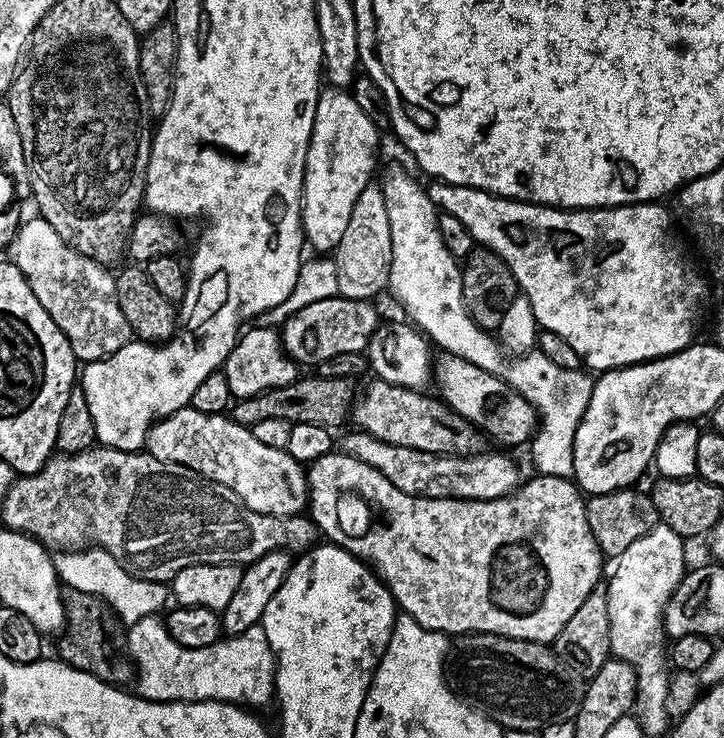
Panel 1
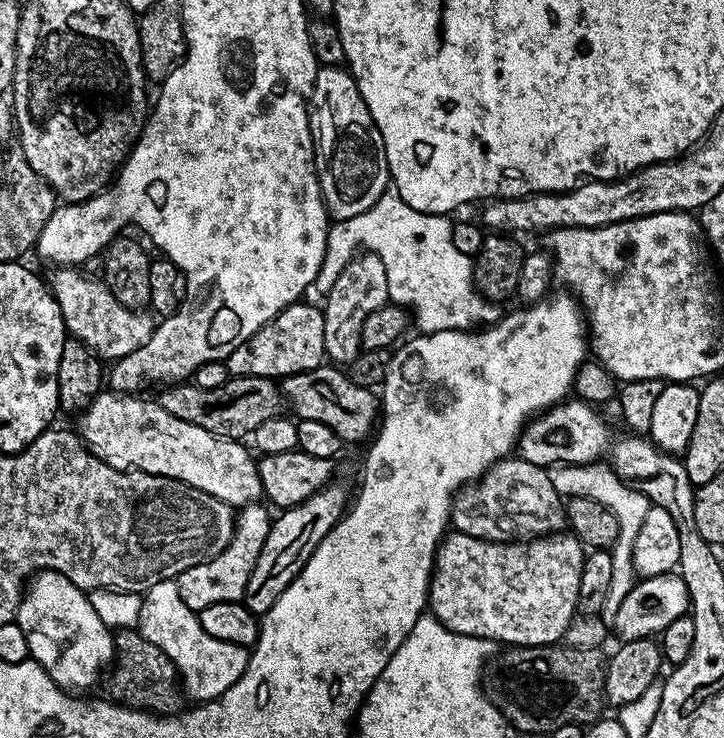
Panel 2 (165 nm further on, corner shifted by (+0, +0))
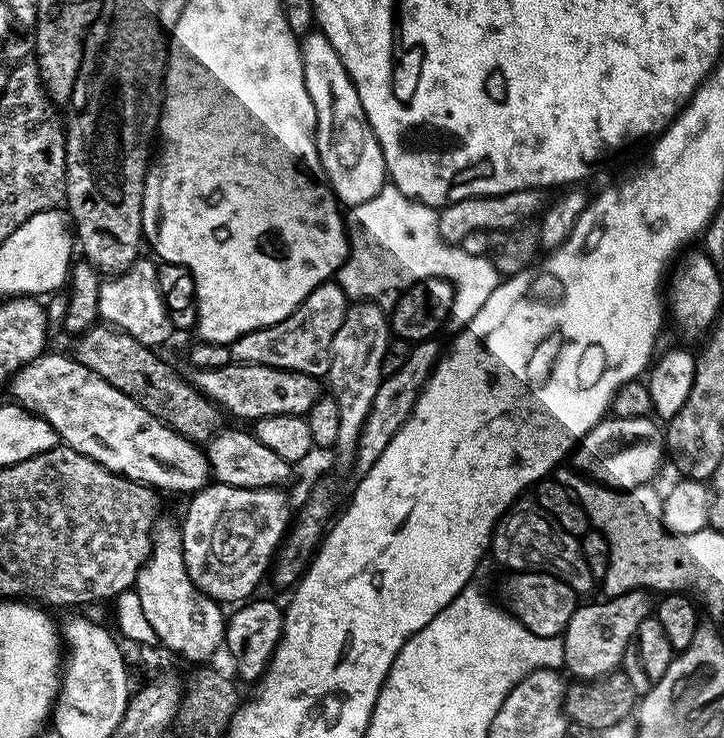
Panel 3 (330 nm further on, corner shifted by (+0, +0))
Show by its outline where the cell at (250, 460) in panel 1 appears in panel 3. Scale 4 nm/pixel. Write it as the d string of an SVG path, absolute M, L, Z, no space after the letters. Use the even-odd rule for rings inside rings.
M45 354L21 368L10 381L11 399L27 412L40 416L59 434L67 447L78 450L86 458L106 466L111 472L147 484L153 490L165 488L168 492L195 494L210 480L210 469L206 463L206 452L197 441L178 435L169 424L163 424L150 410L142 410L134 398L122 394L110 382L106 382L94 370L79 364L71 355L51 356Z

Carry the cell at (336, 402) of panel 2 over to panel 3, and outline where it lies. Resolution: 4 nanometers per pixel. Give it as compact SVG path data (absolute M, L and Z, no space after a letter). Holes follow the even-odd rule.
M233 362L226 366L218 366L214 370L197 368L191 373L190 379L192 385L203 396L216 403L217 408L227 415L229 412L230 415L249 422L267 416L304 416L322 395L322 384L317 377L305 372L291 372L285 368L261 364Z

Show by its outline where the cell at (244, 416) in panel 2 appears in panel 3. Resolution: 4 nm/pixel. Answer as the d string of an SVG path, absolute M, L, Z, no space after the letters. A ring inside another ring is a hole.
M103 322L93 324L91 328L79 333L75 340L74 358L79 364L94 370L94 374L110 382L110 386L122 390L122 394L134 398L142 410L150 410L154 418L169 424L178 435L197 442L206 442L216 435L221 423L221 409L210 398L203 396L192 385L191 379L184 377L183 380L156 353L159 351L138 342L138 338L126 334L121 328L113 328L111 324Z

